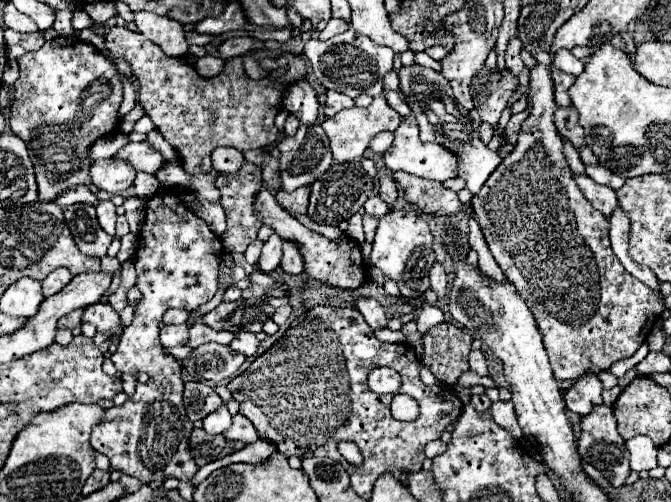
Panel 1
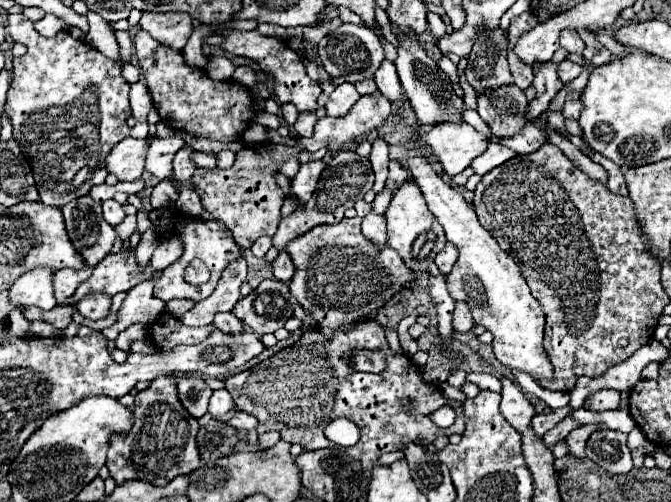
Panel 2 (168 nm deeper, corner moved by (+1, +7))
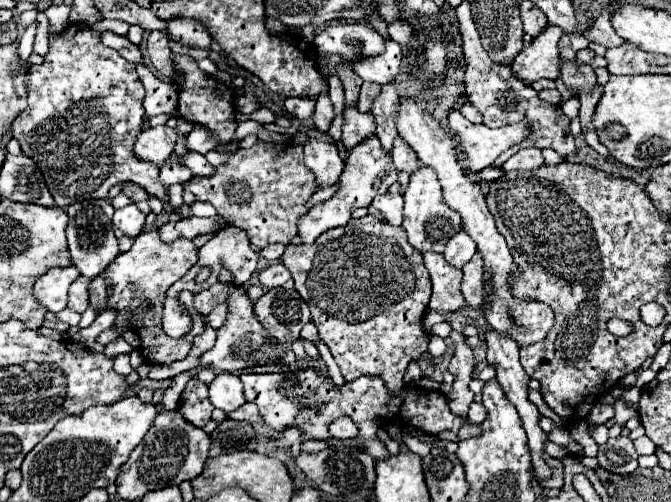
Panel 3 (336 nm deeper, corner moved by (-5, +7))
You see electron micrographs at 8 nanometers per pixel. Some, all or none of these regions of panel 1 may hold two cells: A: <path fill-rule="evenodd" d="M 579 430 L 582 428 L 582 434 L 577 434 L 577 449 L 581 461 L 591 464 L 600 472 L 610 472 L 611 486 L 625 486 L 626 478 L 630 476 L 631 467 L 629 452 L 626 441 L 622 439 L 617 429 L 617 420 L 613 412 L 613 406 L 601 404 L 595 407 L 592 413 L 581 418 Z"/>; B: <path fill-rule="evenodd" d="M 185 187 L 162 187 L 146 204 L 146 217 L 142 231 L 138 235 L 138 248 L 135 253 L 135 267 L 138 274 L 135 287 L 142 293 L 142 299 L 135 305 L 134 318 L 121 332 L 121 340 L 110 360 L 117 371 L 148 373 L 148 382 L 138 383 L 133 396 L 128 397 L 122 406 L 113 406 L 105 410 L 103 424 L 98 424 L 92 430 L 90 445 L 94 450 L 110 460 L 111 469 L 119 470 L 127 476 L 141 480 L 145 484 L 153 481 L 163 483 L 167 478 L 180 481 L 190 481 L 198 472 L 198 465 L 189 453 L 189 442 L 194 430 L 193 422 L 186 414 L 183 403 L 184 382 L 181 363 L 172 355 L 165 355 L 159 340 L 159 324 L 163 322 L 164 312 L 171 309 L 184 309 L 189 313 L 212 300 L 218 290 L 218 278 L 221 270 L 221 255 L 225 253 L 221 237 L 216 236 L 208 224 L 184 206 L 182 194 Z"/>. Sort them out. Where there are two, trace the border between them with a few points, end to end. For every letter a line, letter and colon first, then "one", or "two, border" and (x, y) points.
A: one
B: one

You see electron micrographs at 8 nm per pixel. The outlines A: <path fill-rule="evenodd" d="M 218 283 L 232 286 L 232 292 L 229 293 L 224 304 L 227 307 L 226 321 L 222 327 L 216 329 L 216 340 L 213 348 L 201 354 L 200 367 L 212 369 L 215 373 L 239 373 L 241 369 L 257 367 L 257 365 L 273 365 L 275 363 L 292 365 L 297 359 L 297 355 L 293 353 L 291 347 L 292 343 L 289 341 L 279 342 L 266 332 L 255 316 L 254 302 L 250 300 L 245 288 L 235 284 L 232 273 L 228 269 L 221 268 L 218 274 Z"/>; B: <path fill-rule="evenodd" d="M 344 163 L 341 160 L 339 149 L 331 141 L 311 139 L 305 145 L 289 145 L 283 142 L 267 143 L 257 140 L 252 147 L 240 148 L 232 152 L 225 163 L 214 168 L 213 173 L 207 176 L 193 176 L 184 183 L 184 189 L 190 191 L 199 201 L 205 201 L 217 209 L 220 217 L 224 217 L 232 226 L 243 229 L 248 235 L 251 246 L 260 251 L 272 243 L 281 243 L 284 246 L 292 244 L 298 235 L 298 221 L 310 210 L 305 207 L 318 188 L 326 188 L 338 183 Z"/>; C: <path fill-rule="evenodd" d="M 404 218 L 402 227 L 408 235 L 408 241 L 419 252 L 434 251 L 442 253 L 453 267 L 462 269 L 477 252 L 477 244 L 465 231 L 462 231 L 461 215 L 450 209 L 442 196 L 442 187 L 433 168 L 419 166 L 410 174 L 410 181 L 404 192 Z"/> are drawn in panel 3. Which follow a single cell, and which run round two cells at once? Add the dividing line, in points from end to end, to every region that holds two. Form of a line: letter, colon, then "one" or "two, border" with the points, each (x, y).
A: one
B: two, border (303, 146), (303, 163), (313, 173), (318, 187)
C: two, border (461, 230), (444, 244), (442, 253)

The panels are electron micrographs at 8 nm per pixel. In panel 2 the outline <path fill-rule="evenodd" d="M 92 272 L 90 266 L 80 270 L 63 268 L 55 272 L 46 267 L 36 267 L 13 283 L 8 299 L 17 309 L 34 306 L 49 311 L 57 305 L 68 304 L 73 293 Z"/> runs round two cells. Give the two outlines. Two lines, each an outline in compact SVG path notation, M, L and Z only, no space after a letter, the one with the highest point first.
M90 266L80 270L63 268L55 271L52 287L57 304L61 306L68 304L73 293L75 293L83 281L87 280L92 272L93 268Z
M36 267L24 273L9 288L8 299L14 308L35 307L49 311L58 304L52 287L54 271Z

